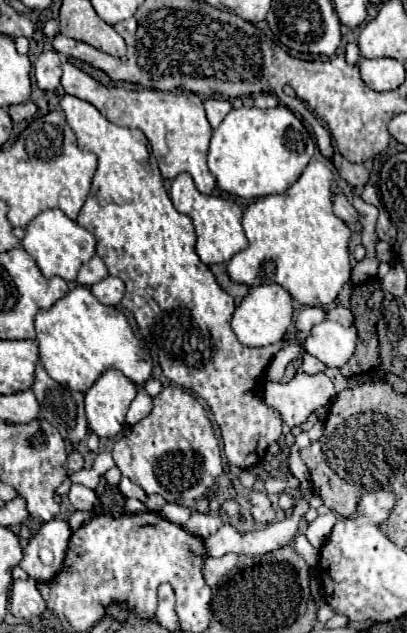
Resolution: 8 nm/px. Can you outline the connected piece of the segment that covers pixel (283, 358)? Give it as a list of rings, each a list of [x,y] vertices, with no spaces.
[[[296,342],[288,344],[286,348],[282,348],[282,350],[276,354],[276,358],[272,360],[270,368],[268,368],[268,378],[270,378],[272,382],[276,382],[276,380],[278,380],[278,370],[284,370],[284,368],[288,366],[288,362],[292,362],[292,360],[298,358],[298,354],[300,354],[300,346],[298,346]]]

